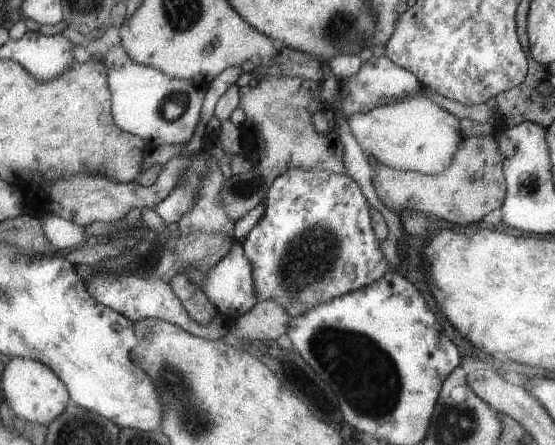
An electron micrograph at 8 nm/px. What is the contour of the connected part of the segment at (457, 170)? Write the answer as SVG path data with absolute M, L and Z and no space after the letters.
M492 134L471 138L464 136L459 142L458 150L454 153L451 163L439 175L393 169L378 162L372 164L374 166L373 185L380 200L395 214L398 214L400 219L401 212L409 210L424 213L426 216L435 214L442 220L466 226L471 222L481 221L492 210L502 207L507 198L507 179L503 171L502 150L499 148L499 141L496 141Z

